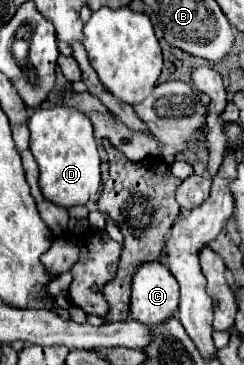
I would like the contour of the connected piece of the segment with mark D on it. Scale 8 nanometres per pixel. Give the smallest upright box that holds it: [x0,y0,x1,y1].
[27,106,101,208]

